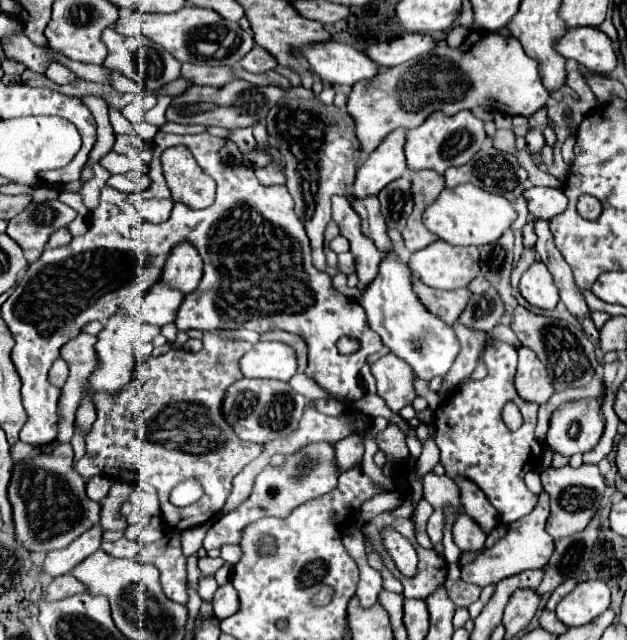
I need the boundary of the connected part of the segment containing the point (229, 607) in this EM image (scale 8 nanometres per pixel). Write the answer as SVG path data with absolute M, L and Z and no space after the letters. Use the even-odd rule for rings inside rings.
M231 582L223 584L217 588L215 596L213 596L213 612L219 620L235 614L239 608L239 598L237 598L237 592L233 588Z

